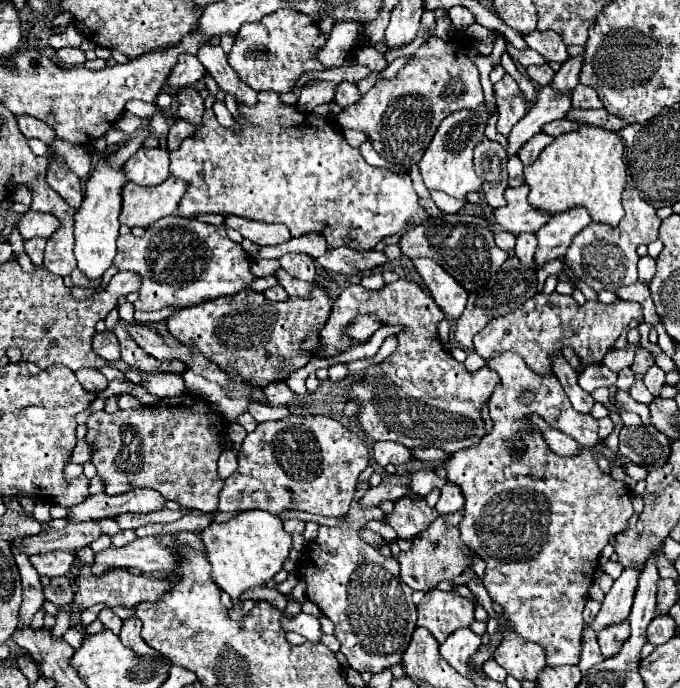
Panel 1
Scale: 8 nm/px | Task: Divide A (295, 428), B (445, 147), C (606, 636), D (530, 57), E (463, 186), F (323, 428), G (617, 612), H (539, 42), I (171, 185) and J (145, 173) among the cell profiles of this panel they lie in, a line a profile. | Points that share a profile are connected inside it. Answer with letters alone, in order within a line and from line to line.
A F
B E
C
D
G
H
I
J

